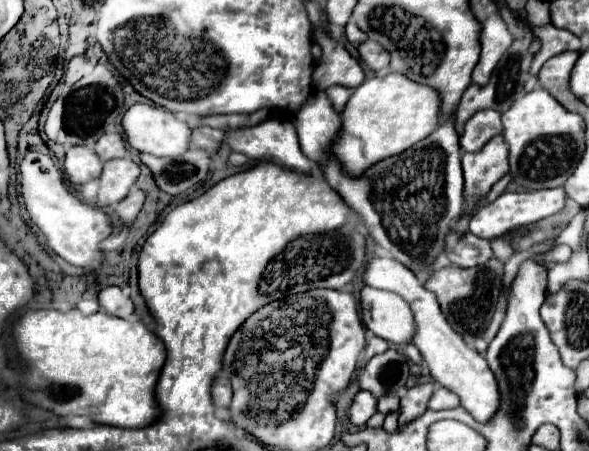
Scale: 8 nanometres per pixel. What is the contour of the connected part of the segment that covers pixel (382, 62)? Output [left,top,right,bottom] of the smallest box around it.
[359,40,389,70]

